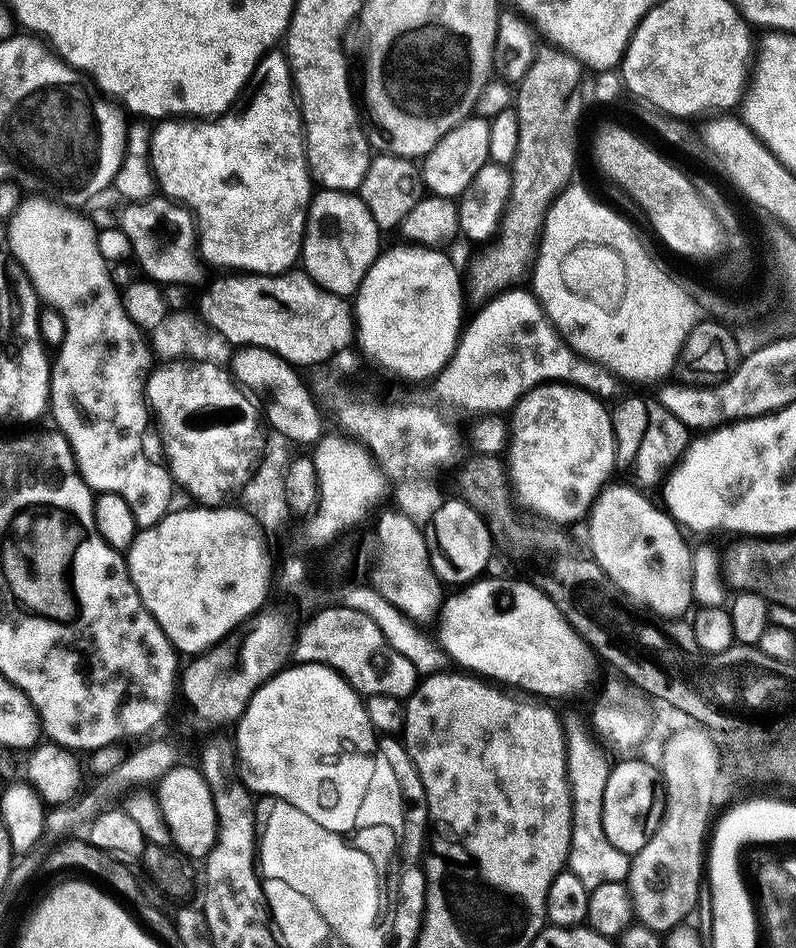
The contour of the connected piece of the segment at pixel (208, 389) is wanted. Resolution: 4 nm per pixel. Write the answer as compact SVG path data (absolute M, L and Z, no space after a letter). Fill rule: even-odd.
M174 359L153 367L148 373L146 399L155 427L156 424L160 427L160 440L164 443L163 459L173 481L179 487L181 484L200 506L218 508L235 501L251 482L264 453L266 432L262 427L262 416L257 405L256 408L252 405L253 397L221 365Z

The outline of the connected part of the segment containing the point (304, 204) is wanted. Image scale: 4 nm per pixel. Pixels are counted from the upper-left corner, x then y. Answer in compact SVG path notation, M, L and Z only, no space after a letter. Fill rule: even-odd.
M273 50L267 53L254 70L250 81L252 101L248 108L241 110L237 116L225 114L215 118L169 118L159 121L152 128L150 158L152 172L156 175L156 187L167 199L183 204L192 213L198 233L198 255L205 265L213 264L222 270L235 270L240 274L257 276L278 276L297 267L304 247L304 227L308 221L308 204L314 195L314 181L308 171L308 154L304 150L304 126L300 119L300 105L292 82L292 71L288 65L287 55L283 51Z

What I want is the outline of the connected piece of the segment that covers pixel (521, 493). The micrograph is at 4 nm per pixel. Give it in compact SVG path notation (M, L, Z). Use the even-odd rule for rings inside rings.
M544 383L530 389L510 412L506 467L515 495L527 511L557 526L569 526L575 520L583 521L601 488L613 479L612 472L617 471L616 439L609 405L594 393L572 384Z

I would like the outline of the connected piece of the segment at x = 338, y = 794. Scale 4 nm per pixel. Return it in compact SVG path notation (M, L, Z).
M297 664L285 667L283 672L278 672L265 682L260 689L250 698L244 713L240 715L238 723L235 725L236 731L236 752L234 760L238 765L238 775L240 780L248 788L249 792L268 796L267 798L279 798L285 800L292 806L298 806L298 810L303 810L311 820L318 822L318 826L326 826L326 830L334 832L349 832L356 827L357 821L361 819L366 790L370 786L370 778L376 769L376 757L378 752L378 733L372 727L370 718L366 718L366 706L360 693L355 692L351 686L345 682L344 677L321 664Z

